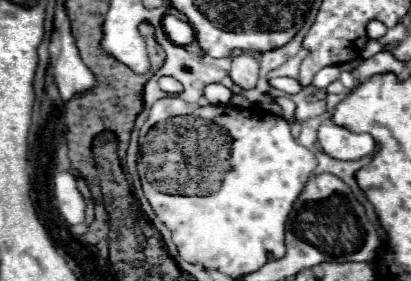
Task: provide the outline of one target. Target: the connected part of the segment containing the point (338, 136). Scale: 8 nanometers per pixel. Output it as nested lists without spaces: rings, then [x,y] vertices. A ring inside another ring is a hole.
[[[330,120],[318,128],[318,144],[330,158],[336,160],[360,160],[370,156],[376,148],[370,134],[354,134]]]

